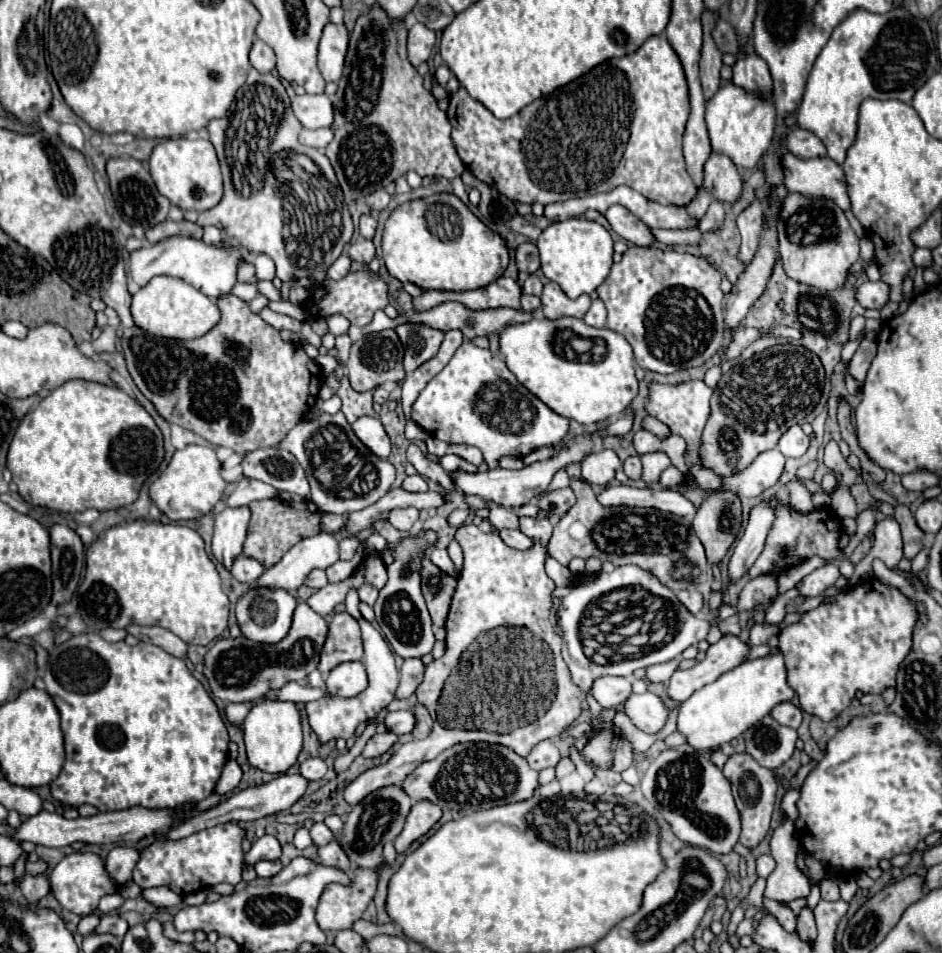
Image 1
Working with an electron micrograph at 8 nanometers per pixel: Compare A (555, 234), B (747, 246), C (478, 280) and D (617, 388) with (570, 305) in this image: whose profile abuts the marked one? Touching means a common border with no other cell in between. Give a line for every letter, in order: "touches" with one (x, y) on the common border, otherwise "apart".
A: touches (564, 292)
B: apart
C: apart
D: touches (560, 317)

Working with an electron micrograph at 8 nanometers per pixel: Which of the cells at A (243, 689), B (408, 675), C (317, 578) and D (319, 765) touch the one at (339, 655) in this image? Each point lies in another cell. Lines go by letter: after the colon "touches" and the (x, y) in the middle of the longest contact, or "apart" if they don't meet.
A: touches (322, 646)
B: apart
C: apart
D: apart

